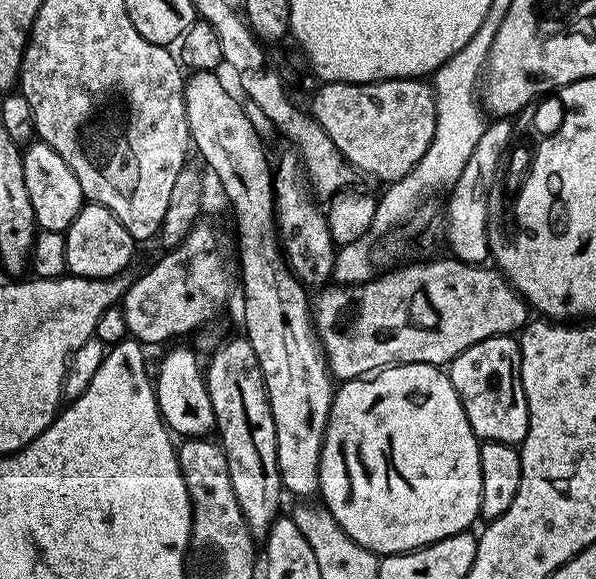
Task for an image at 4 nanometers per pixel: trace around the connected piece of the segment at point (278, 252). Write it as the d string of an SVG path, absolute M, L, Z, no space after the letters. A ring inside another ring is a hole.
M193 72L184 82L186 99L186 121L190 127L192 145L200 152L199 160L216 176L222 192L228 196L232 211L236 215L236 233L240 236L240 265L238 261L238 281L244 285L244 329L254 355L262 367L266 395L270 411L274 415L274 435L278 439L278 471L280 483L296 499L308 499L320 492L320 452L324 442L326 423L332 406L334 378L328 371L320 339L316 336L314 313L310 308L309 290L304 282L293 275L288 262L282 256L282 241L278 236L276 223L276 194L274 192L274 169L268 165L264 154L264 141L256 130L248 113L228 94L226 86L220 82L219 72Z

